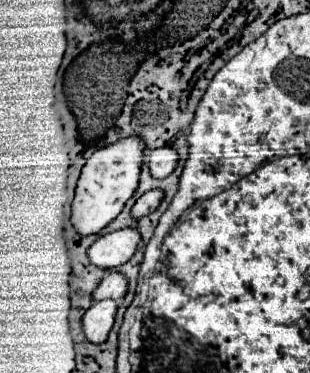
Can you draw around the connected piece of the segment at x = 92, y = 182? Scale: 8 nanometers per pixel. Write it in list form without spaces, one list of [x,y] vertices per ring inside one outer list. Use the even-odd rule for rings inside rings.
[[[128,136],[124,140],[116,140],[104,148],[98,148],[82,168],[76,196],[72,202],[72,224],[82,234],[98,234],[106,228],[126,206],[132,194],[138,188],[138,178],[142,164],[146,162],[146,146],[140,136]]]

